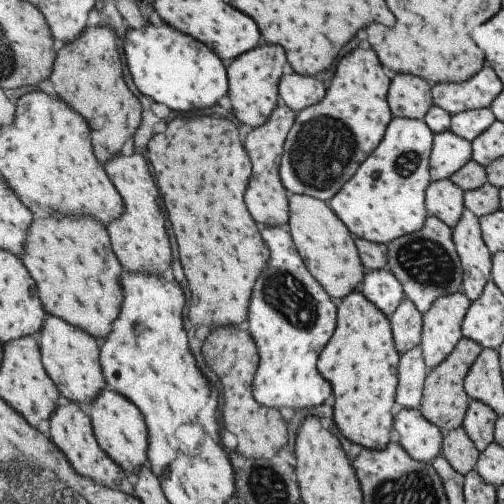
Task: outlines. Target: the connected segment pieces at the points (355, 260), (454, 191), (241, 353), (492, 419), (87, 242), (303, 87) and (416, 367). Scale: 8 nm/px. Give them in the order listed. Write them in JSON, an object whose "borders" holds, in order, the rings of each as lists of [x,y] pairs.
{"borders":[[[[289,194],[289,223],[287,229],[294,245],[305,261],[308,272],[331,298],[346,297],[358,290],[365,276],[356,249],[355,238],[344,222],[329,208],[326,201],[312,196]]],[[[451,178],[432,181],[425,194],[426,211],[442,220],[450,229],[458,225],[465,212],[464,192]]],[[[224,326],[212,330],[202,346],[204,361],[220,378],[224,390],[224,424],[238,438],[238,452],[245,458],[270,460],[289,441],[287,423],[279,410],[260,406],[252,395],[252,384],[259,366],[259,354],[248,330],[238,326]]],[[[470,400],[465,413],[463,428],[480,453],[493,443],[497,418],[496,412],[490,406],[486,406],[478,400]]],[[[56,214],[55,217],[35,218],[30,224],[28,238],[24,252],[19,257],[32,279],[36,282],[38,295],[44,311],[51,316],[66,320],[68,324],[86,330],[100,343],[112,330],[112,322],[118,318],[122,308],[122,286],[120,274],[122,266],[112,251],[110,238],[106,227],[94,218],[86,216],[64,216]]],[[[290,72],[280,80],[279,95],[282,104],[296,113],[302,111],[302,108],[306,109],[320,102],[326,96],[326,88],[320,80],[312,76]]],[[[420,344],[399,356],[398,383],[395,402],[406,410],[419,410],[421,406],[427,367]]]]}

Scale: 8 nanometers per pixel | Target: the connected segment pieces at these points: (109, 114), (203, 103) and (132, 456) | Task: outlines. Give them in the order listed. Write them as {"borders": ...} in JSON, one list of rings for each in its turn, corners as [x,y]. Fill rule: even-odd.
{"borders":[[[[86,27],[72,44],[58,51],[49,80],[54,94],[74,108],[92,130],[92,147],[98,161],[104,165],[120,154],[124,142],[138,130],[141,104],[124,80],[116,32],[110,27]]],[[[149,23],[140,30],[128,30],[125,39],[126,64],[128,64],[132,80],[143,95],[152,98],[156,103],[165,104],[174,112],[194,112],[194,110],[214,106],[226,96],[229,87],[227,69],[223,61],[208,46],[194,40],[192,36],[174,30],[174,27],[168,23],[159,25]]],[[[102,388],[98,398],[90,402],[86,411],[91,419],[94,437],[106,455],[112,458],[118,466],[124,468],[126,473],[138,474],[138,470],[148,464],[148,458],[146,458],[148,430],[138,408],[118,392]]]]}

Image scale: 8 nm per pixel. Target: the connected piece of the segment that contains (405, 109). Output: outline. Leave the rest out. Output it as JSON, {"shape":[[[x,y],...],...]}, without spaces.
{"shape":[[[396,74],[391,80],[387,102],[393,118],[423,119],[434,105],[431,87],[412,74]]]}

